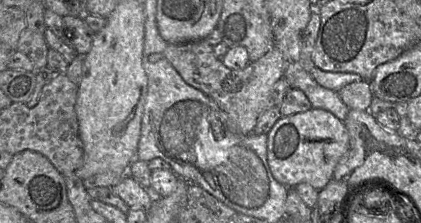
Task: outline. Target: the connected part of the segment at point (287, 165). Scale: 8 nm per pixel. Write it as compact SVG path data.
M311 108L281 117L267 133L267 161L273 177L288 188L308 183L317 190L333 179L334 170L350 149L350 137L342 120L331 112Z

